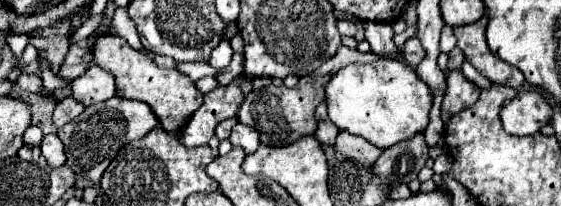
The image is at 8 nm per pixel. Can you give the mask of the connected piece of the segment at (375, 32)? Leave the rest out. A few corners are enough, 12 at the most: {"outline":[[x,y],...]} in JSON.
{"outline":[[366,22],[364,38],[372,52],[402,60],[386,22]]}

